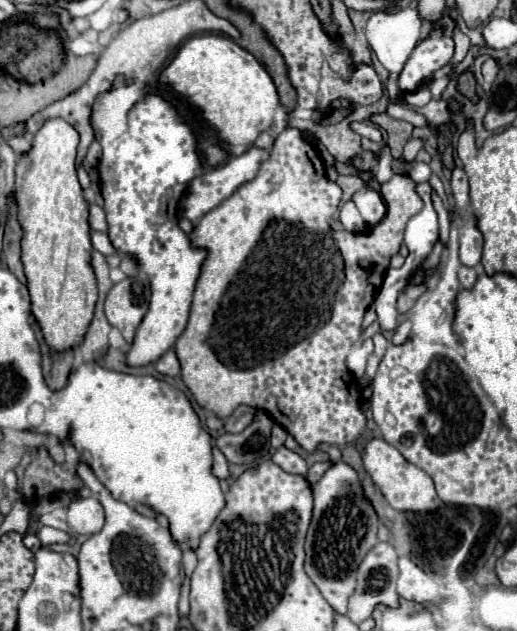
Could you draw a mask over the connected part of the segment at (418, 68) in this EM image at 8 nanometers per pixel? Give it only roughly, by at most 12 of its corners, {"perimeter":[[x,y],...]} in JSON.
{"perimeter":[[440,30],[420,42],[398,76],[398,88],[414,92],[446,66],[454,40]]}

